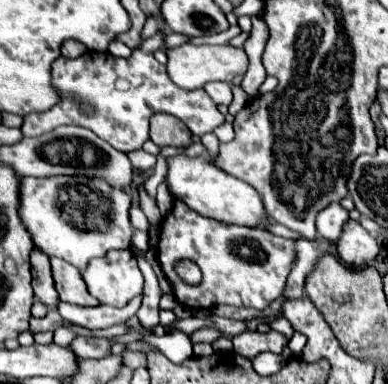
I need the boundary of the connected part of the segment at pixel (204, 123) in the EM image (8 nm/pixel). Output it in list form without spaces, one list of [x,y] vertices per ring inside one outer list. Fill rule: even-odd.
[[[155,33],[153,37],[145,39],[139,49],[131,53],[129,59],[113,57],[111,53],[95,53],[87,51],[77,59],[59,57],[53,61],[53,85],[61,91],[63,101],[55,107],[51,107],[45,113],[31,113],[23,117],[23,135],[25,137],[39,137],[43,133],[53,131],[59,125],[81,125],[91,129],[97,137],[113,145],[115,149],[129,153],[133,149],[141,149],[141,145],[149,139],[149,117],[153,113],[169,113],[181,119],[193,135],[203,135],[219,127],[225,116],[213,99],[203,89],[181,89],[177,87],[165,71],[165,65],[161,65],[153,55],[151,49],[163,49],[165,33]],[[71,95],[87,101],[95,107],[93,115],[83,115],[77,111],[77,115],[71,115]]]

